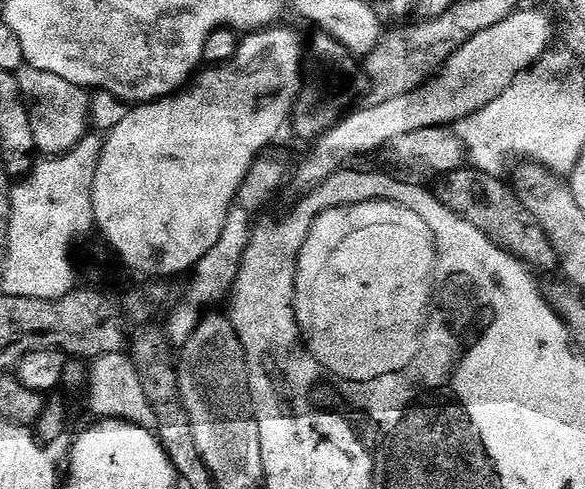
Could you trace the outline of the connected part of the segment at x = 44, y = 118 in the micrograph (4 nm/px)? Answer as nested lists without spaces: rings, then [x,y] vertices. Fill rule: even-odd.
[[[24,65],[17,74],[21,93],[31,109],[31,128],[36,152],[43,157],[66,154],[88,134],[91,118],[91,99],[88,92],[65,81],[65,77],[57,77],[57,73],[45,73],[45,69]]]

